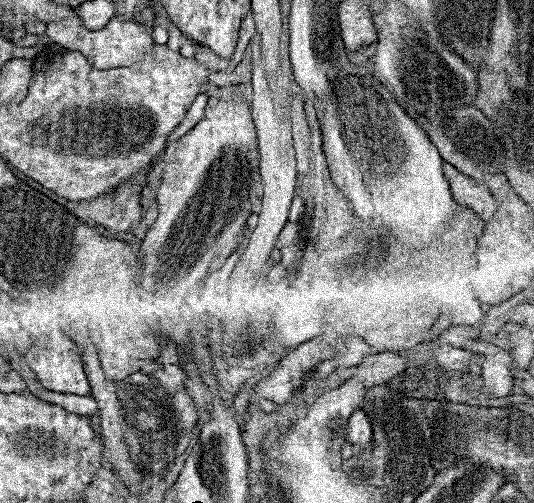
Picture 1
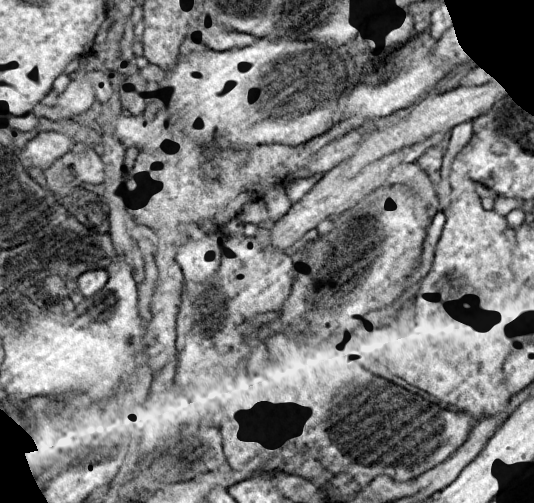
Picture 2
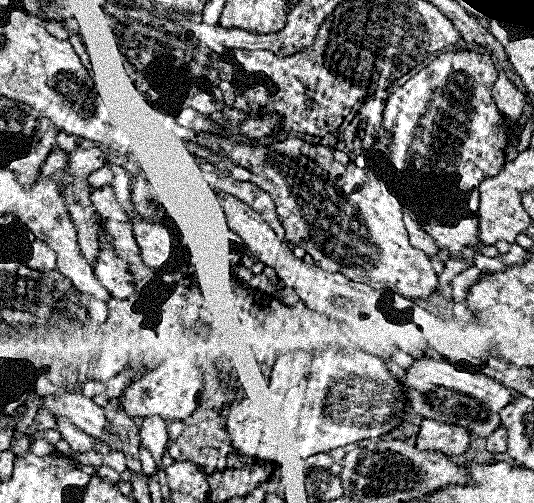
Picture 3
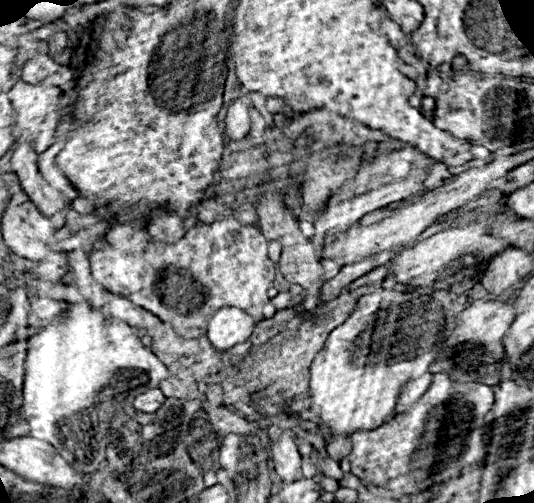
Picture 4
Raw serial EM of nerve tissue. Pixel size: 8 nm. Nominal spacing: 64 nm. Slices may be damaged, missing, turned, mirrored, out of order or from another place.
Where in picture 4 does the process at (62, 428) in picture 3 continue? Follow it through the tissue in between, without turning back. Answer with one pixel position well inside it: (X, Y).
(305, 492)

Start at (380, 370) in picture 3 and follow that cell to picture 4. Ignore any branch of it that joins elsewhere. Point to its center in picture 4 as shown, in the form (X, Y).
(354, 377)

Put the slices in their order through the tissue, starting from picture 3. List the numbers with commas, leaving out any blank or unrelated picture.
3, 1, 2, 4

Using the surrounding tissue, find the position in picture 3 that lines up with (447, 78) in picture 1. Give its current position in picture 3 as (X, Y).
(369, 490)

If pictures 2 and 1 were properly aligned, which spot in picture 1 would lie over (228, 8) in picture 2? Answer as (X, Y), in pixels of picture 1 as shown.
(483, 167)

